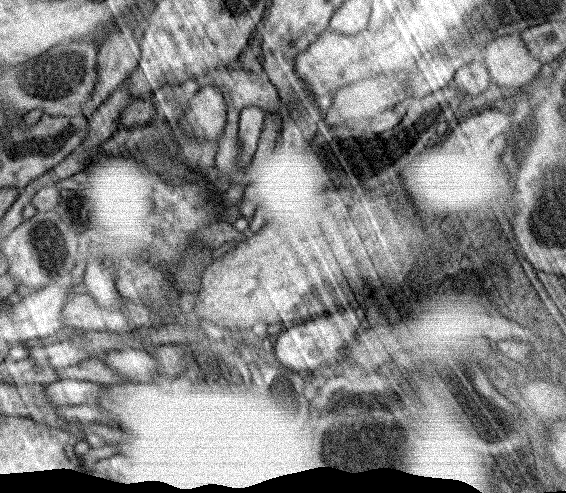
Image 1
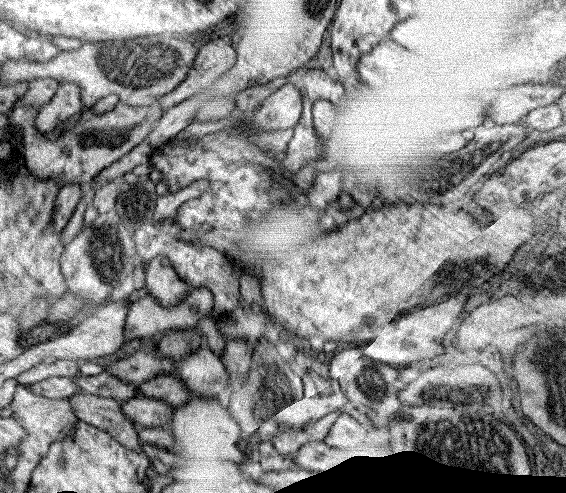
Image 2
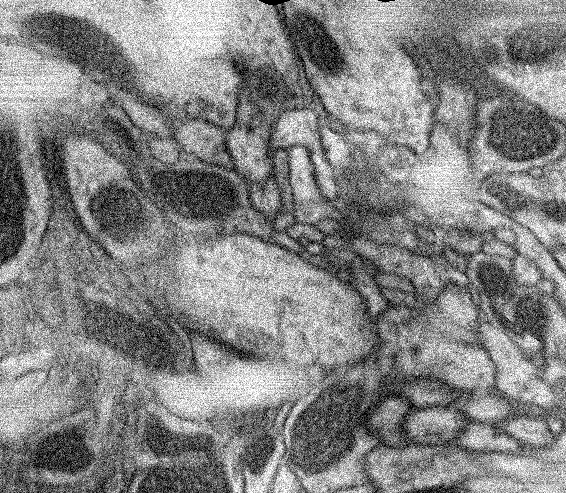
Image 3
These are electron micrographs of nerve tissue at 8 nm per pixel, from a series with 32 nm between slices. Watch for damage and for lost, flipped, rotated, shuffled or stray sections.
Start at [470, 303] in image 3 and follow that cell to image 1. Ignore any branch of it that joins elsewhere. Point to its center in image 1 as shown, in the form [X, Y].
[100, 282]

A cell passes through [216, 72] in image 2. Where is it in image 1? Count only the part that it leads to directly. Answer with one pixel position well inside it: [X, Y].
[119, 57]

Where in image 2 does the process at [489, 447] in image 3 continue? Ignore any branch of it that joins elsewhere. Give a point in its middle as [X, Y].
[172, 391]

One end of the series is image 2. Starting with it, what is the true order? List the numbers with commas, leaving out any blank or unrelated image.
2, 1, 3

